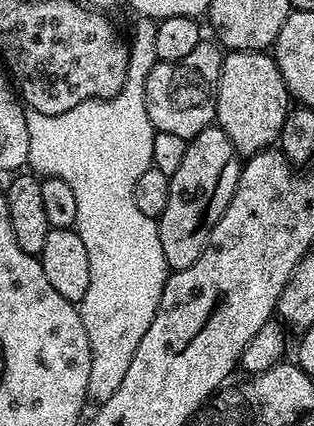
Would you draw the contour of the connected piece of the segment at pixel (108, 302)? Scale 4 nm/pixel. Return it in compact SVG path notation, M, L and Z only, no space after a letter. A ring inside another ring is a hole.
M136 16L134 22L136 25L132 28L132 40L130 36L128 73L118 94L108 100L87 100L74 106L74 110L66 110L66 114L29 111L26 118L26 130L30 134L27 167L41 177L62 178L62 182L74 189L78 201L78 218L74 227L86 246L86 254L90 254L90 286L78 307L82 326L86 326L86 338L90 338L92 357L88 399L92 402L114 398L118 386L122 386L122 378L126 378L134 350L138 350L142 334L146 334L146 330L150 330L150 322L154 322L162 290L170 275L166 254L162 254L159 223L134 206L134 182L138 182L138 178L142 178L142 174L152 167L157 131L150 122L150 114L146 114L146 78L158 62L158 49L154 46L158 35L157 21L148 16Z

